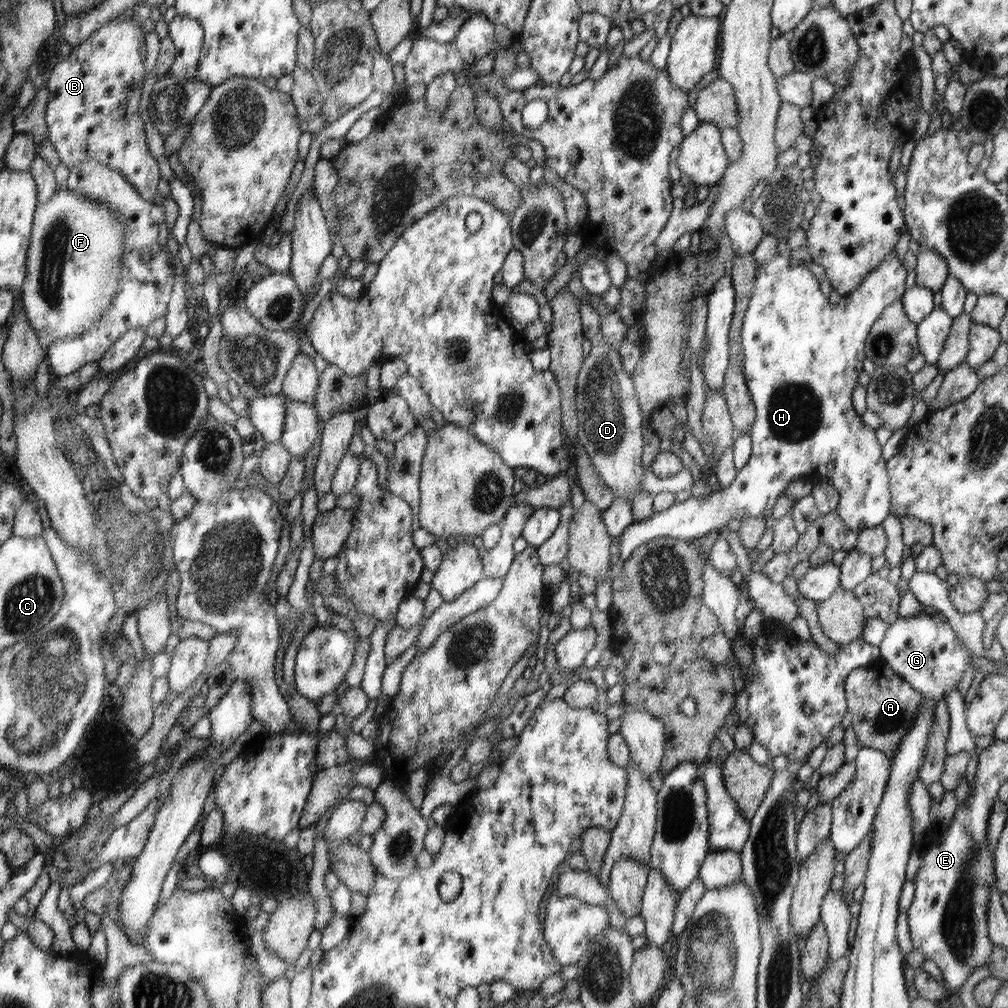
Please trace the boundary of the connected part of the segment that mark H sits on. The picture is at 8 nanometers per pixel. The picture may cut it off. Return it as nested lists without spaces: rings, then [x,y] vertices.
[[[777,250],[776,257],[772,261],[768,261],[764,265],[759,265],[757,270],[757,278],[755,279],[754,294],[751,296],[751,302],[747,306],[747,314],[743,318],[742,326],[742,343],[743,343],[743,373],[747,379],[747,387],[750,389],[751,400],[755,404],[755,423],[750,428],[750,437],[752,440],[752,456],[750,456],[749,462],[745,468],[735,473],[735,475],[727,481],[728,488],[718,491],[712,491],[709,497],[699,498],[696,495],[684,499],[682,502],[676,501],[670,508],[661,510],[648,515],[644,520],[636,520],[630,526],[626,527],[624,533],[617,538],[619,544],[618,558],[628,560],[635,551],[644,544],[660,539],[661,537],[671,537],[678,540],[693,540],[700,539],[708,534],[712,533],[717,528],[727,524],[729,520],[742,520],[743,518],[756,518],[770,516],[772,514],[772,508],[776,504],[776,498],[780,498],[784,494],[784,490],[790,486],[792,480],[796,478],[804,478],[804,476],[812,476],[814,482],[820,482],[820,478],[826,478],[826,482],[830,482],[830,486],[834,486],[838,491],[839,503],[836,507],[836,512],[841,516],[841,519],[855,531],[862,531],[867,528],[872,528],[878,525],[882,525],[882,520],[886,519],[886,516],[890,515],[890,490],[888,488],[888,474],[886,474],[887,465],[882,460],[882,446],[876,438],[876,430],[867,426],[866,422],[862,422],[860,414],[854,412],[852,408],[852,392],[856,388],[856,382],[858,382],[858,376],[862,374],[862,360],[866,358],[866,342],[868,335],[871,334],[871,328],[875,324],[876,320],[883,314],[884,309],[890,306],[893,302],[896,302],[905,293],[907,286],[905,285],[905,278],[907,277],[907,271],[902,265],[902,260],[899,261],[896,254],[887,256],[887,260],[881,266],[877,266],[875,270],[867,276],[859,284],[857,290],[853,290],[850,294],[845,294],[844,301],[839,305],[832,306],[828,302],[828,298],[820,291],[820,284],[816,279],[816,276],[810,271],[810,268],[801,260],[796,258],[789,258],[780,255]]]

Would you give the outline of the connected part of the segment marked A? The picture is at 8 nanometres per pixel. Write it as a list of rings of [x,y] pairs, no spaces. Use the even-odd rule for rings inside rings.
[[[881,660],[869,667],[852,671],[846,680],[847,711],[853,714],[852,728],[859,745],[877,748],[891,758],[903,740],[905,732],[913,725],[919,706],[923,704],[922,694],[914,691],[910,684],[900,678]]]

